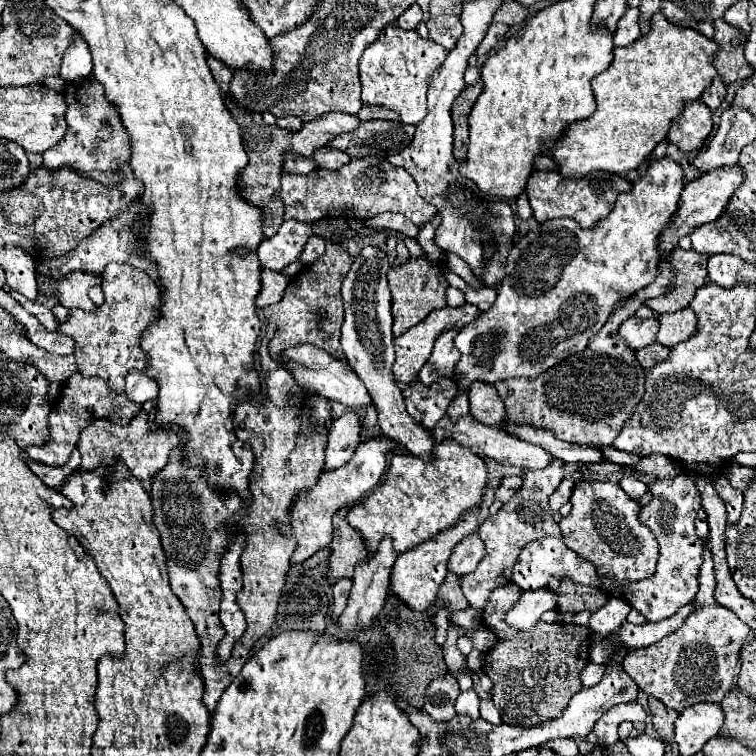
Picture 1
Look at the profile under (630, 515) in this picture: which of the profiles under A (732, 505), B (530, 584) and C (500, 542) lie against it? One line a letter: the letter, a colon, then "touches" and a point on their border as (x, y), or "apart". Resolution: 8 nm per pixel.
A: apart
B: touches (582, 559)
C: touches (560, 529)

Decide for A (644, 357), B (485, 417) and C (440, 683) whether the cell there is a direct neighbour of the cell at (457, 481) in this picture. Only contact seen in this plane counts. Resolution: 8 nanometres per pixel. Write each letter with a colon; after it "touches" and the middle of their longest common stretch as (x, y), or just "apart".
A: apart
B: apart
C: apart

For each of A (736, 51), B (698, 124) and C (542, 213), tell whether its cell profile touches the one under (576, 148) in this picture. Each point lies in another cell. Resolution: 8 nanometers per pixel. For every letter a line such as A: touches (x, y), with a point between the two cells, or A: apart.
A: touches (715, 55)
B: touches (680, 116)
C: touches (576, 178)

